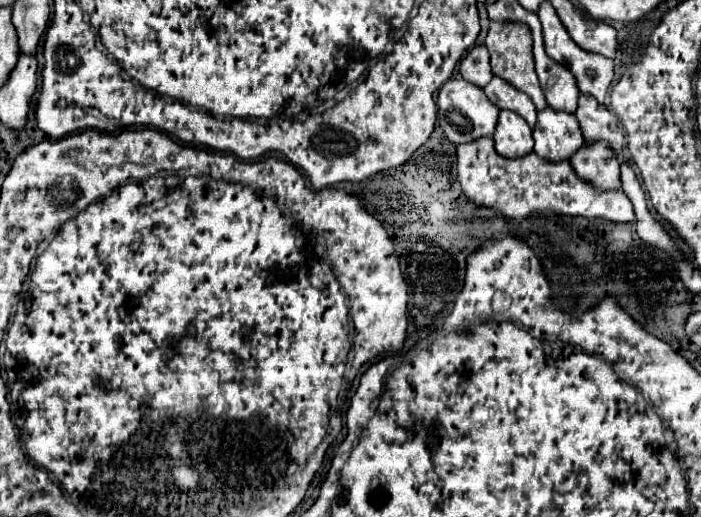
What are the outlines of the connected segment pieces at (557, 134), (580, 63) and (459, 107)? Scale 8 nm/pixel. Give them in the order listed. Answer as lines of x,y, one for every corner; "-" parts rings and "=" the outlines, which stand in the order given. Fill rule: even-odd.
547,107
537,113
537,127
533,129
535,153
551,163
567,161
583,145
581,129
575,115
553,111
=
549,1
541,3
537,15
539,15
539,21
541,21
541,25
543,25
545,53
547,53
553,61
565,65
565,67
573,73
573,77
577,79
577,87
579,87
581,93
593,95
599,103
603,103
603,101
605,101
605,95
607,95
607,89
609,89
609,85
611,85
611,81
613,81
613,61
607,59
607,57
595,55
595,53
587,53
587,51
583,51
581,47
577,47
577,45
573,43
573,39
569,37
567,29
563,27
563,23
559,21
559,17
557,17
557,13
555,13
555,9
553,9
553,5
551,5
=
451,79
437,93
437,119
445,137
453,145
461,145
461,143
471,143
475,139
481,139
481,137
491,137
497,127
499,111
497,107
493,107
493,103
489,103
483,89
473,87
471,83
463,79

